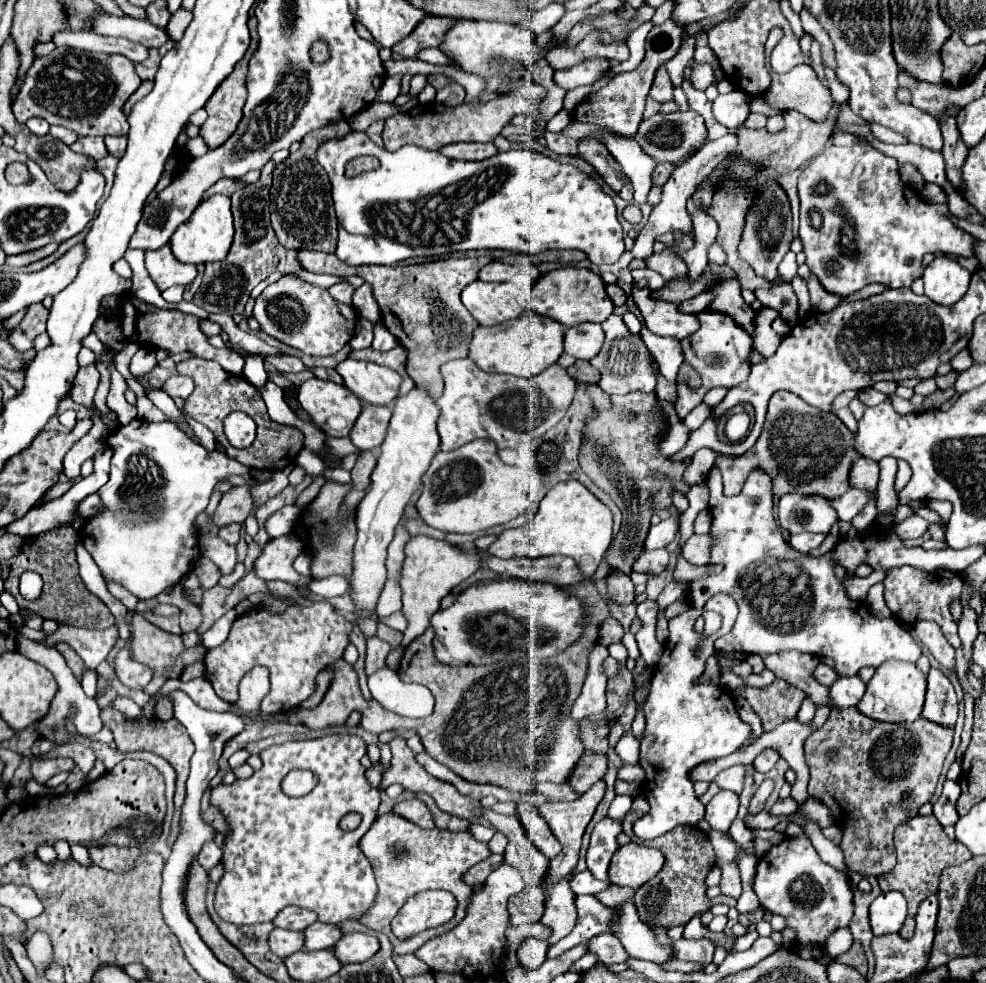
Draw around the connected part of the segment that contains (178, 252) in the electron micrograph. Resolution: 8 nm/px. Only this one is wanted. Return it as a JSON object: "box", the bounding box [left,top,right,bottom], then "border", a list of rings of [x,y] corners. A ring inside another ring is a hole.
{"box":[170,195,234,265],"border":[[[224,195],[210,197],[208,201],[200,203],[196,211],[190,215],[188,221],[184,221],[174,235],[170,237],[170,249],[182,263],[192,265],[206,265],[214,261],[222,261],[232,245],[234,239],[234,227],[232,227],[232,213],[230,213],[230,199]]]}

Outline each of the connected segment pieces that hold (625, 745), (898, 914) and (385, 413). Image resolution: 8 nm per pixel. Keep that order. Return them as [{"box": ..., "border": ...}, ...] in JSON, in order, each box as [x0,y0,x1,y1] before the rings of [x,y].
[{"box":[616,731,640,765],"border":[[[628,731],[622,735],[622,739],[616,745],[616,753],[620,755],[620,759],[626,765],[638,765],[640,763],[640,743],[636,741],[636,737]]]},{"box":[870,891,906,935],"border":[[[900,891],[880,893],[870,905],[870,927],[874,935],[896,933],[906,919],[906,899]]]},{"box":[350,405,392,451],"border":[[[366,405],[356,419],[350,439],[360,451],[372,451],[378,449],[378,445],[386,437],[388,421],[390,421],[392,409],[390,407],[376,407],[376,405]]]}]

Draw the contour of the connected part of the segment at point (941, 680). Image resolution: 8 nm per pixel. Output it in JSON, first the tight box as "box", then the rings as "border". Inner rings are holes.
{"box":[922,669,958,725],"border":[[[940,669],[928,673],[928,693],[922,717],[940,725],[954,725],[958,717],[958,701],[950,679]]]}

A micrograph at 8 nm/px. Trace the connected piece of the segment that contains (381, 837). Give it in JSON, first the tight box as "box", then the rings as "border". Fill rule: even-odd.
{"box":[360,811,492,955],"border":[[[392,811],[386,815],[380,815],[372,823],[372,827],[360,839],[360,849],[368,857],[372,869],[374,869],[376,883],[378,883],[376,905],[372,907],[372,911],[368,911],[360,919],[360,923],[364,923],[366,927],[370,927],[374,931],[384,933],[386,937],[390,937],[394,955],[410,954],[412,951],[416,951],[435,936],[454,929],[466,917],[472,887],[466,885],[462,877],[464,877],[464,873],[468,873],[470,867],[474,867],[476,863],[480,863],[492,855],[488,843],[476,841],[466,831],[464,833],[452,833],[448,829],[430,829],[428,831],[428,829],[414,825],[412,821],[406,821],[404,817],[398,817]],[[428,889],[450,891],[458,901],[456,917],[450,923],[420,932],[419,938],[411,937],[402,940],[394,937],[390,931],[392,917],[400,911],[400,907],[404,905],[404,901],[408,901],[408,897],[416,895],[418,891],[428,891]]]}

